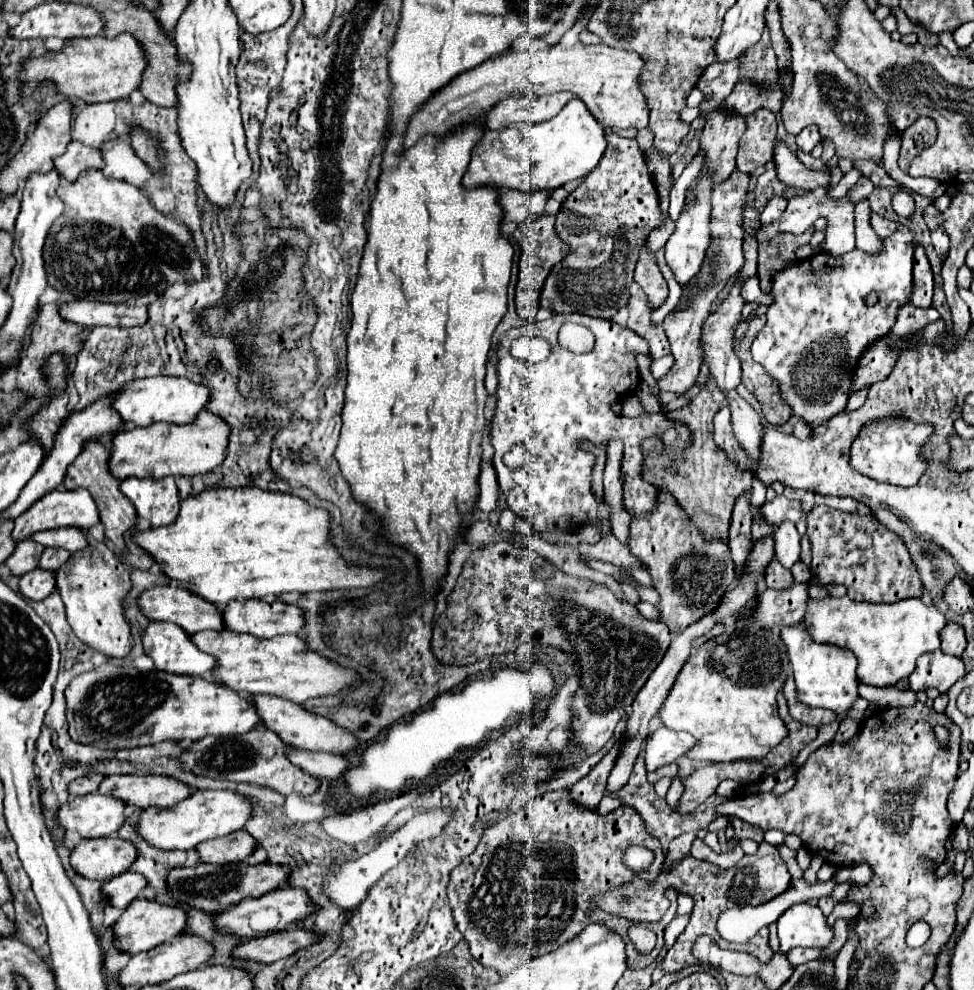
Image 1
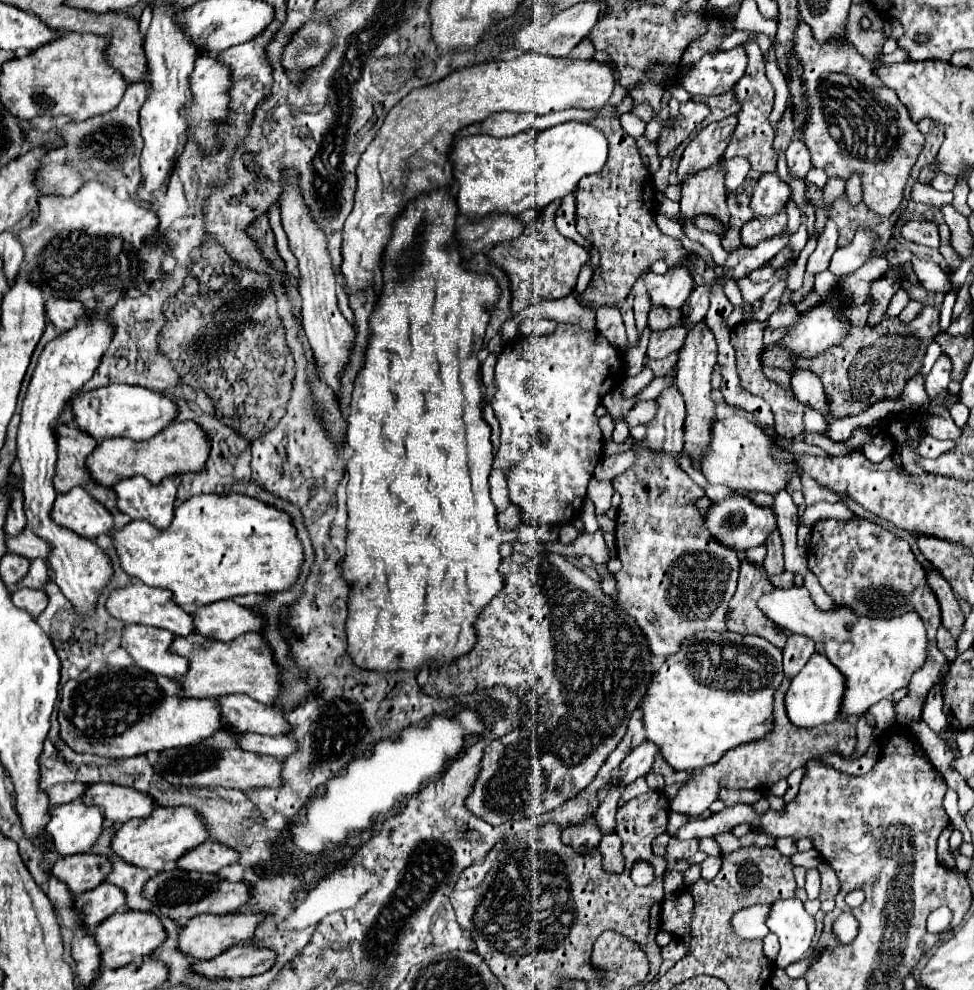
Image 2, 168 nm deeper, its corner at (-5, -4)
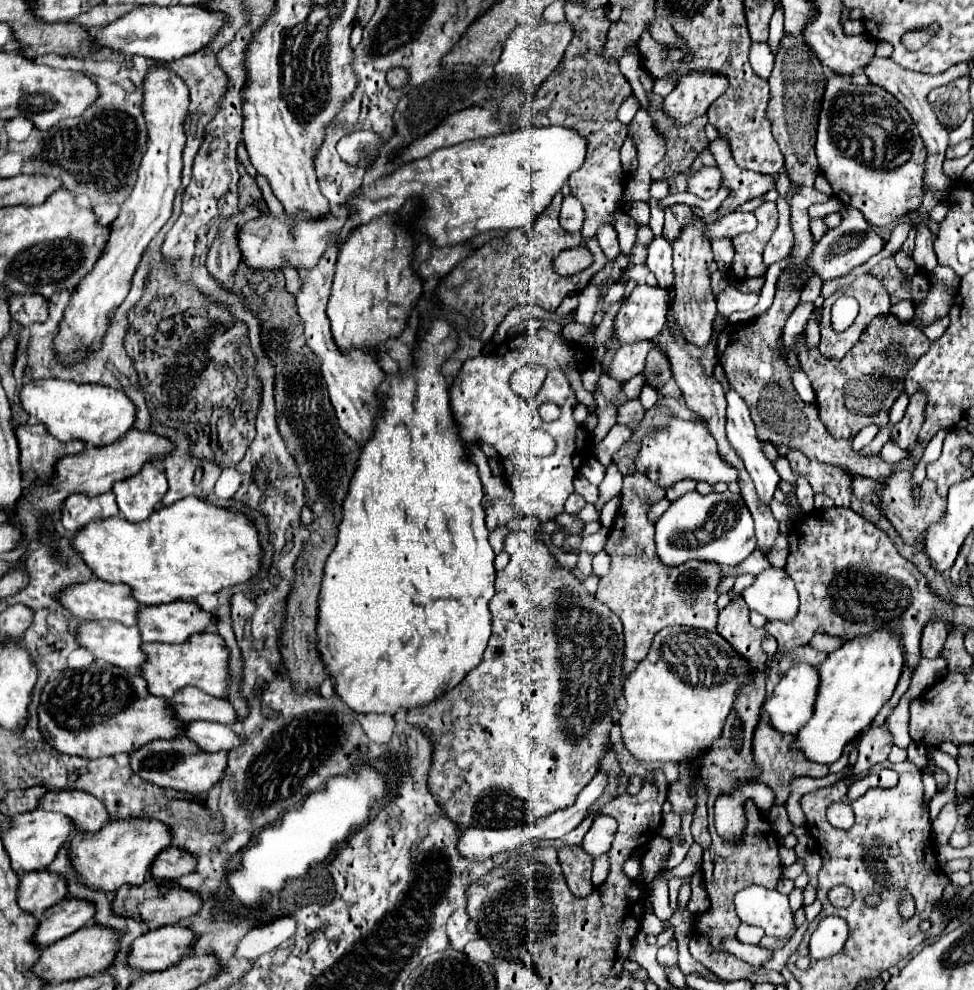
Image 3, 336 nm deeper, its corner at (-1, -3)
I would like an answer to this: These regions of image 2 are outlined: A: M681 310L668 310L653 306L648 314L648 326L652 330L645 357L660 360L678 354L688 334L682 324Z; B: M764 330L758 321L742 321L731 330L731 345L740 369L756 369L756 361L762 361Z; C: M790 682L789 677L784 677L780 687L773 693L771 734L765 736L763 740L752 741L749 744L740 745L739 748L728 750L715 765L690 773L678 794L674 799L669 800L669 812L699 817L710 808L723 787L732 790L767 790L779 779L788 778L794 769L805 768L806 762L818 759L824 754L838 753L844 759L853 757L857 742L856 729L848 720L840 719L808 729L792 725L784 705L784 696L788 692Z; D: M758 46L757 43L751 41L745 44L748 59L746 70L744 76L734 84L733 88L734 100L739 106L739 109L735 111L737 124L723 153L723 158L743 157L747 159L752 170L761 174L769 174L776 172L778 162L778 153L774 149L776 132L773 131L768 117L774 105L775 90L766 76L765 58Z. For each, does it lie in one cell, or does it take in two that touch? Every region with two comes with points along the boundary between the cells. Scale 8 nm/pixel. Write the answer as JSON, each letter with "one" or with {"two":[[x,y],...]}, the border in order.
{"A":{"two":[[681,325],[666,329],[652,332]]},"B":"one","C":"one","D":"one"}

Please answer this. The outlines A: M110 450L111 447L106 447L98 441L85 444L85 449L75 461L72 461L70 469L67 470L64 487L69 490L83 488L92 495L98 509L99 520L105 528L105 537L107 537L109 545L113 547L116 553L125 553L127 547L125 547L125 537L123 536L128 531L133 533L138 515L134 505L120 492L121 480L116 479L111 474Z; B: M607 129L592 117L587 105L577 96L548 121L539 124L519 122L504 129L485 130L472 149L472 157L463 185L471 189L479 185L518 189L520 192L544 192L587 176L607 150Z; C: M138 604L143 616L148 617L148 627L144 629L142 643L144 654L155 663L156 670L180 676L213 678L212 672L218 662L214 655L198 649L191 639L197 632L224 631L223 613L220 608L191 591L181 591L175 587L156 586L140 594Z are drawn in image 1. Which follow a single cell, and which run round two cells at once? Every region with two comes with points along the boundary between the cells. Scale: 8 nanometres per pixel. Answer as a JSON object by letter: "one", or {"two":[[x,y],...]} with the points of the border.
{"A":"one","B":"one","C":{"two":[[149,621],[163,620],[175,623],[190,636]]}}

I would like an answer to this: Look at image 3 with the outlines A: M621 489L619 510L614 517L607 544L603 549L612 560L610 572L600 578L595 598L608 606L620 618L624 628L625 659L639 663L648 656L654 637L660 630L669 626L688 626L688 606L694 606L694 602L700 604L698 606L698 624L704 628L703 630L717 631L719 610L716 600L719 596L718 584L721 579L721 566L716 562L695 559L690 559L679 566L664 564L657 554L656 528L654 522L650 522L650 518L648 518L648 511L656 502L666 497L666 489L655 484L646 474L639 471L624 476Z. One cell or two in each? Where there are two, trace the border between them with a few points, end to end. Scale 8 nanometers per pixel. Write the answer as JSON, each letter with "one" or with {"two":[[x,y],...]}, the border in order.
{"A":"one"}

